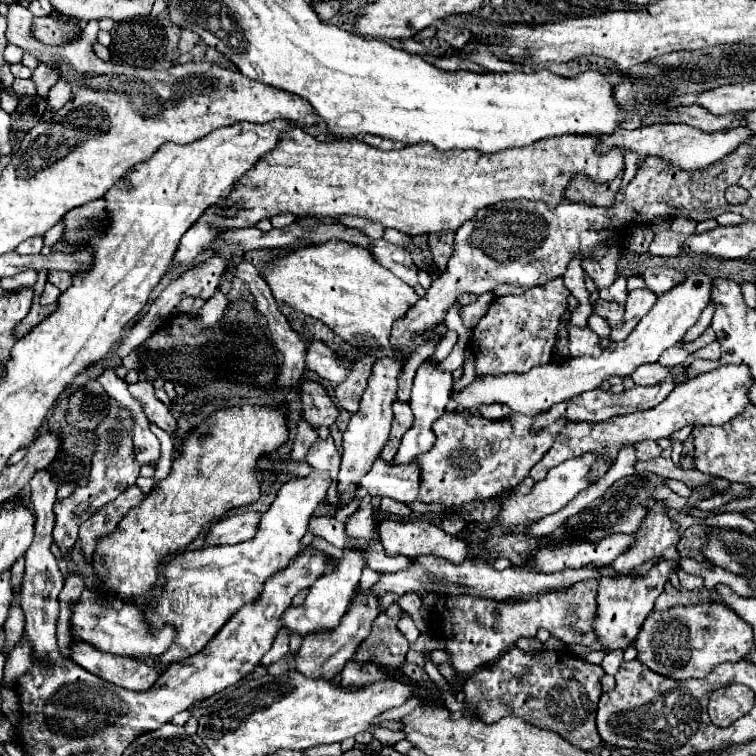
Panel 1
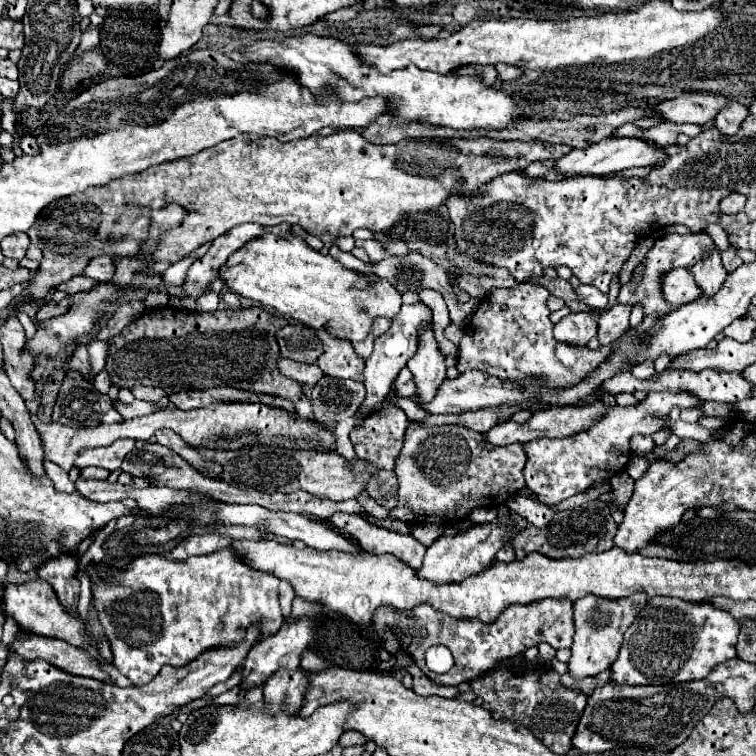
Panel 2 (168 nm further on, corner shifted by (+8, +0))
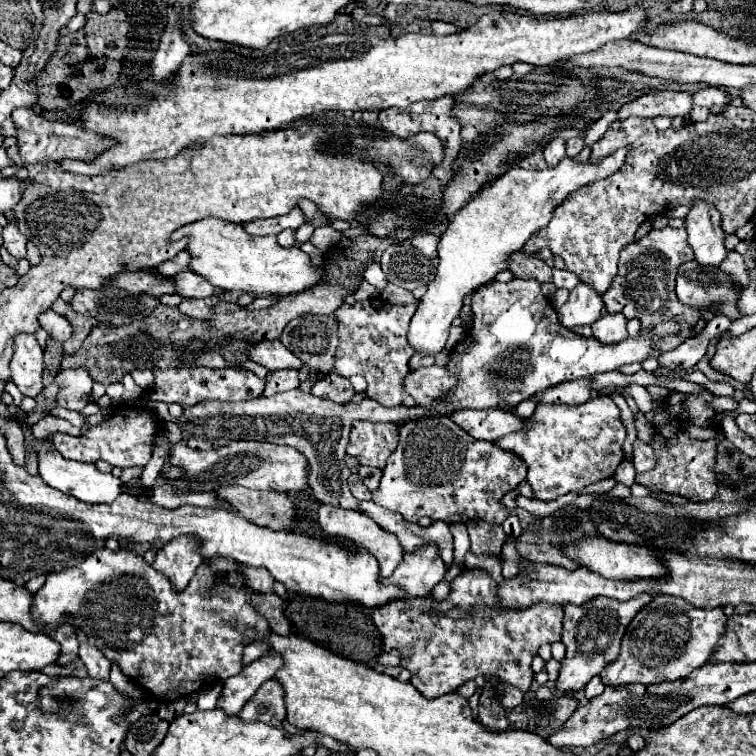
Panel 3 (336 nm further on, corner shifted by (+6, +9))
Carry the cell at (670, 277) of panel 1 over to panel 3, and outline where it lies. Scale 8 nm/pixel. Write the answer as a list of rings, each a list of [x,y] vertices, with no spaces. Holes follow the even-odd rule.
[[[688,261],[678,267],[676,295],[680,303],[694,309],[706,309],[718,303],[722,315],[738,319],[736,285],[738,283],[734,283],[720,267],[702,267],[696,261]]]

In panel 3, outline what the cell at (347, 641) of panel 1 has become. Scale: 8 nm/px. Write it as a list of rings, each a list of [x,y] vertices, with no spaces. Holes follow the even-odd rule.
[[[268,679],[258,689],[258,693],[244,705],[240,717],[248,721],[264,721],[280,727],[282,719],[286,717],[284,687],[276,679]]]

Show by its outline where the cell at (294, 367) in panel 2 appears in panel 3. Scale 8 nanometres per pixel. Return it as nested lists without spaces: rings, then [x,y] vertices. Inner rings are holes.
[[[262,341],[250,351],[250,359],[256,361],[258,365],[266,367],[268,371],[278,371],[278,369],[302,369],[302,361],[292,355],[288,349],[282,347],[282,343],[276,341]]]

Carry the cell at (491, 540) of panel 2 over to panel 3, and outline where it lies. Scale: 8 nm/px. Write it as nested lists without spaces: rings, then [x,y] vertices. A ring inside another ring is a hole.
[[[424,543],[416,551],[406,553],[396,571],[384,583],[400,585],[410,597],[424,597],[448,573],[436,543]]]

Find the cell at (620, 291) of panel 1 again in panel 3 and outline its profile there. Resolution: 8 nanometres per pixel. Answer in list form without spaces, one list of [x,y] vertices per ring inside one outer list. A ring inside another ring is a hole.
[[[554,269],[554,285],[556,287],[562,287],[562,289],[572,291],[578,283],[580,283],[580,277],[578,275],[574,275],[570,271],[558,271],[558,269]]]

